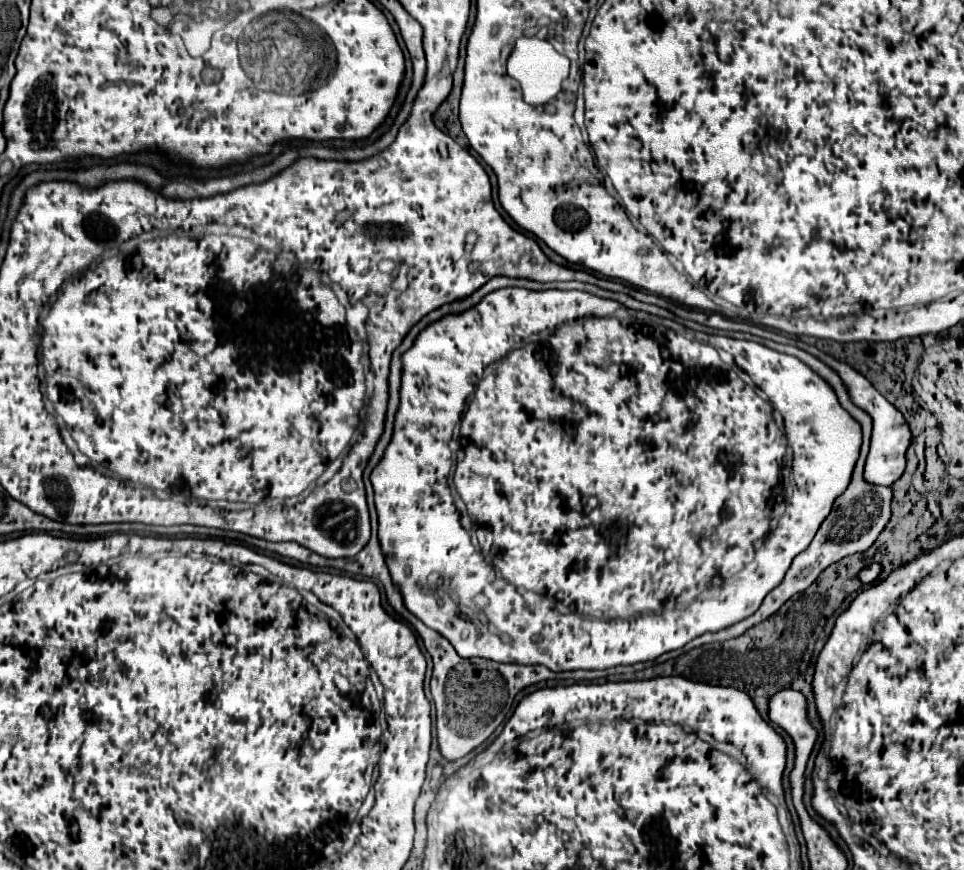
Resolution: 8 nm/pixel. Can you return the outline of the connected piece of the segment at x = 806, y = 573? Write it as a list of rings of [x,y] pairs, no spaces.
[[[590,284],[590,288],[586,288],[586,292],[588,292],[588,294],[594,294],[594,296],[600,296],[600,298],[616,300],[616,302],[620,302],[622,306],[632,308],[632,310],[642,310],[642,312],[674,320],[694,331],[701,331],[708,334],[723,334],[735,339],[755,341],[769,348],[774,348],[774,350],[778,350],[778,352],[784,352],[784,354],[796,356],[800,362],[804,362],[804,364],[810,366],[816,374],[820,374],[820,376],[830,384],[830,388],[834,388],[840,406],[844,406],[844,408],[852,414],[852,418],[854,418],[856,422],[860,422],[860,426],[862,426],[862,448],[860,448],[860,458],[858,458],[858,462],[856,462],[856,466],[854,466],[854,472],[852,472],[850,486],[844,490],[844,494],[840,494],[840,496],[834,500],[834,508],[832,508],[832,512],[830,512],[828,518],[822,522],[818,534],[814,536],[814,540],[810,542],[810,546],[806,548],[806,552],[802,552],[802,556],[798,556],[798,558],[794,560],[794,564],[788,568],[784,580],[782,580],[782,582],[780,582],[780,584],[778,584],[778,586],[776,586],[776,588],[774,588],[774,590],[764,598],[762,606],[760,606],[752,616],[748,616],[748,618],[744,618],[744,620],[740,620],[740,622],[736,622],[736,624],[732,624],[732,626],[728,626],[728,628],[724,628],[724,630],[720,630],[720,632],[708,632],[708,634],[702,634],[702,636],[694,638],[686,648],[702,646],[702,644],[708,644],[708,642],[722,642],[722,640],[730,640],[730,638],[736,638],[736,636],[744,634],[744,632],[746,632],[748,628],[752,628],[754,624],[760,624],[762,620],[766,620],[768,616],[772,616],[772,614],[774,614],[774,612],[776,612],[776,610],[778,610],[778,608],[780,608],[780,606],[782,606],[790,596],[794,596],[796,592],[806,590],[806,588],[808,588],[808,586],[818,578],[818,574],[820,574],[822,570],[826,570],[826,566],[830,566],[830,564],[834,564],[834,562],[838,562],[838,560],[842,560],[844,556],[850,556],[850,554],[854,554],[854,552],[864,552],[866,548],[870,548],[870,546],[874,544],[874,540],[878,538],[878,534],[880,534],[880,532],[884,530],[884,526],[888,524],[888,518],[890,518],[890,504],[892,504],[892,490],[890,490],[890,488],[872,486],[872,484],[866,484],[866,482],[862,480],[862,468],[864,468],[866,452],[868,452],[868,446],[870,446],[870,416],[866,416],[860,408],[854,408],[854,404],[850,404],[850,398],[846,396],[846,388],[842,388],[842,380],[838,380],[838,376],[834,376],[834,372],[830,372],[830,368],[826,368],[826,364],[818,364],[818,360],[814,360],[814,356],[810,356],[808,352],[802,352],[800,348],[794,348],[794,346],[776,344],[776,342],[772,340],[754,336],[749,333],[713,329],[691,320],[682,319],[675,314],[672,314],[672,312],[652,304],[647,304],[646,310],[646,304],[636,302],[634,298],[628,298],[626,294],[616,294],[616,292],[600,290],[598,286],[592,286],[592,284]]]

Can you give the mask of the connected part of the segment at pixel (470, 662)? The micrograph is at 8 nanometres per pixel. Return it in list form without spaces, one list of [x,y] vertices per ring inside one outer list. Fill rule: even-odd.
[[[406,618],[406,620],[416,628],[420,638],[424,640],[426,650],[430,652],[434,660],[430,692],[436,706],[436,730],[438,730],[440,754],[448,762],[456,762],[468,756],[480,744],[484,744],[492,736],[492,732],[506,722],[516,694],[524,690],[526,686],[532,686],[542,680],[560,680],[560,678],[572,678],[572,680],[600,678],[600,672],[574,670],[574,672],[556,674],[542,666],[498,664],[484,658],[460,658],[454,646],[442,634],[438,634],[436,630],[430,630],[418,618]]]

